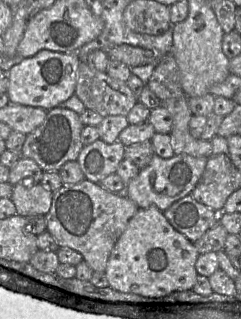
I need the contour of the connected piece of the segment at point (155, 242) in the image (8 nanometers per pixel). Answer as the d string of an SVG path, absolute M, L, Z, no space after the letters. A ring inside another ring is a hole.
M155 205L139 208L110 254L105 269L108 286L119 292L147 297L191 290L198 276L196 261L199 254L195 245L177 231Z

